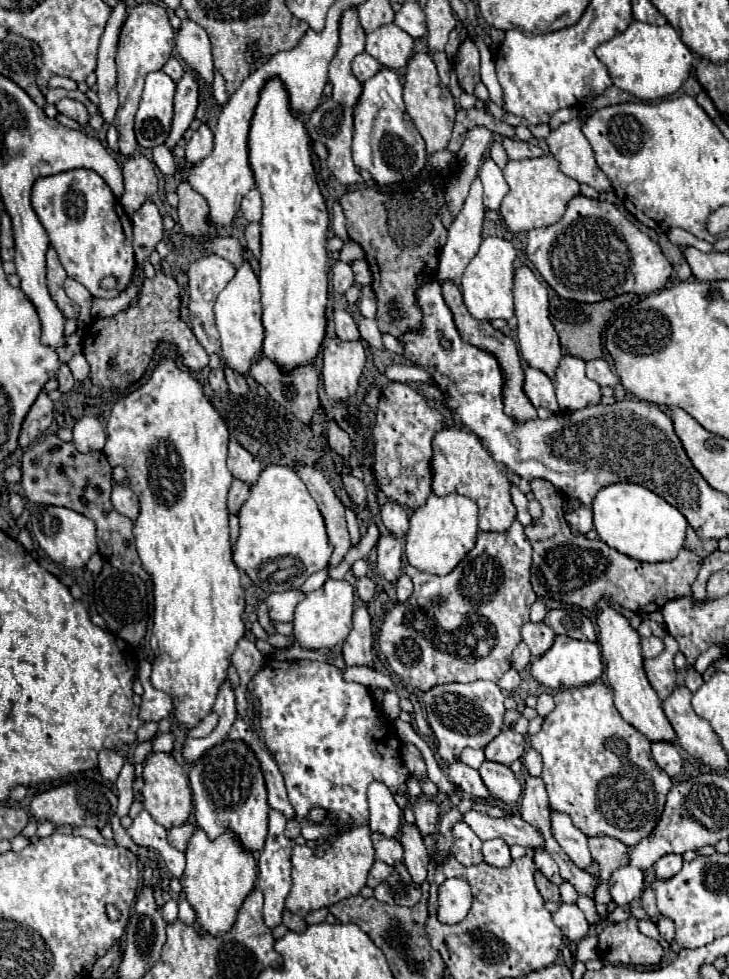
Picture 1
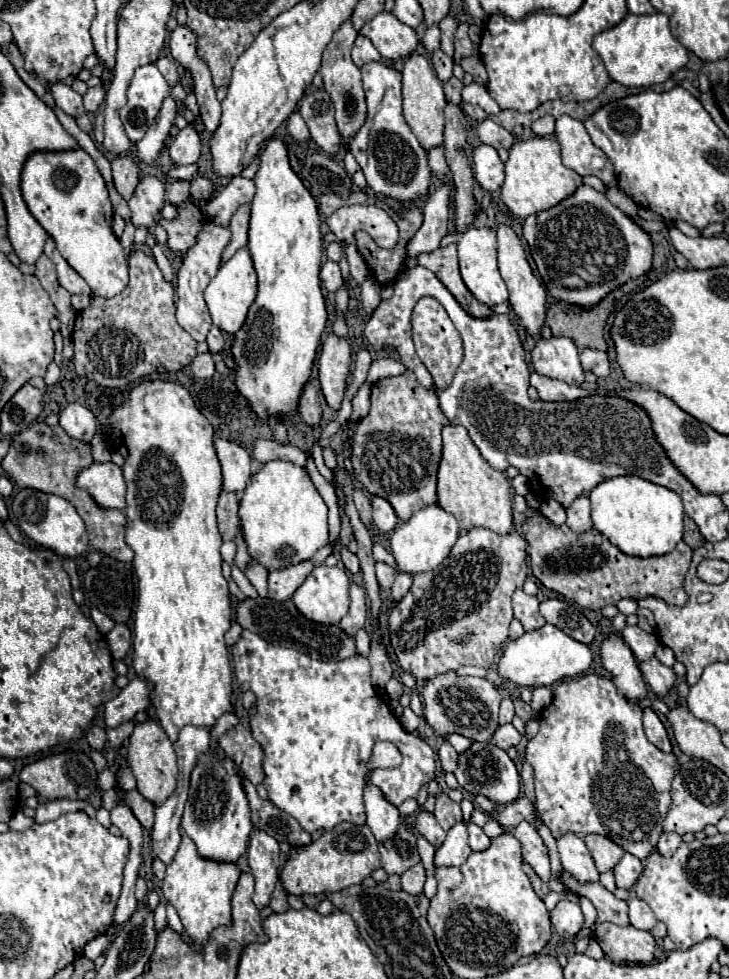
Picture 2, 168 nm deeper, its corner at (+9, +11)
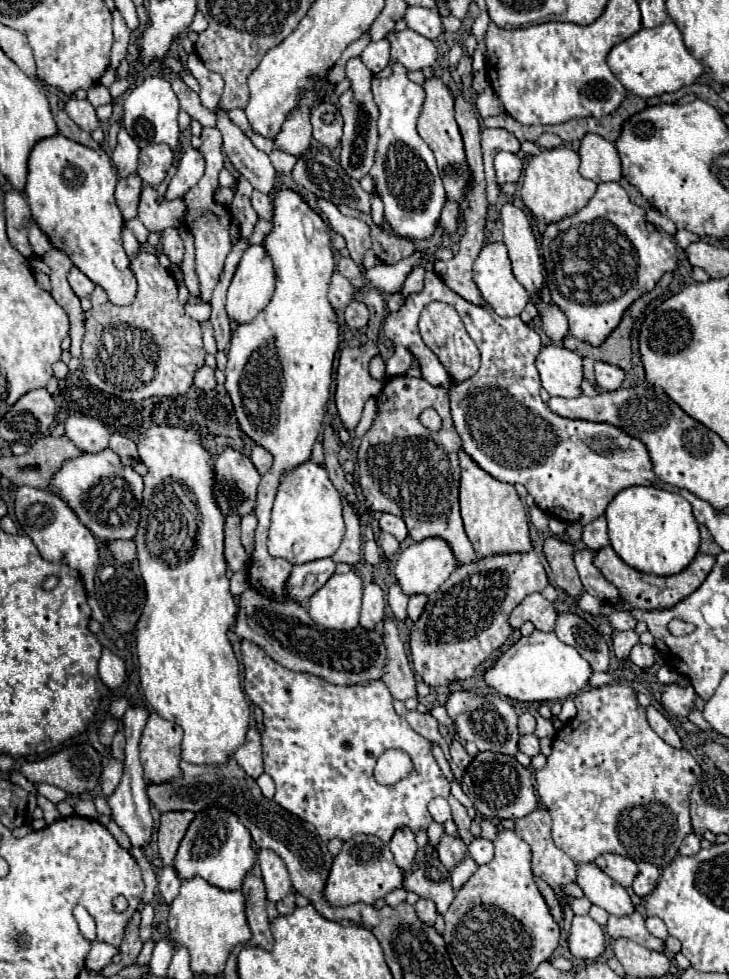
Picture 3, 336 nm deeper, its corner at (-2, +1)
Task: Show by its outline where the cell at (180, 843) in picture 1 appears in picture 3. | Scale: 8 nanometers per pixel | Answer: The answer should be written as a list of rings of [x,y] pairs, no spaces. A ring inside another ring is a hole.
[[[164,866],[158,888],[160,888],[160,892],[162,892],[162,896],[164,896],[164,900],[166,900],[168,904],[176,898],[178,890],[180,890],[180,884],[182,884],[182,880],[180,880],[178,872],[174,870],[174,866]]]

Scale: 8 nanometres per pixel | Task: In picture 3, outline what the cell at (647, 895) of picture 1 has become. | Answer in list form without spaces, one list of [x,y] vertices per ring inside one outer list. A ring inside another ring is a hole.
[[[648,916],[648,918],[646,918],[646,928],[648,928],[648,932],[650,932],[652,936],[656,936],[656,938],[660,938],[660,940],[666,940],[666,938],[668,938],[666,924],[664,924],[664,920],[658,918],[658,916]]]

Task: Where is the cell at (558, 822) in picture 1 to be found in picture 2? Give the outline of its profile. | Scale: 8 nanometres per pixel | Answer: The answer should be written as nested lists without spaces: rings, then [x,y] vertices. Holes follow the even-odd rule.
[[[569,832],[557,840],[557,848],[561,854],[563,870],[569,872],[577,882],[581,882],[581,884],[599,882],[599,872],[581,838],[577,838],[575,834]]]

